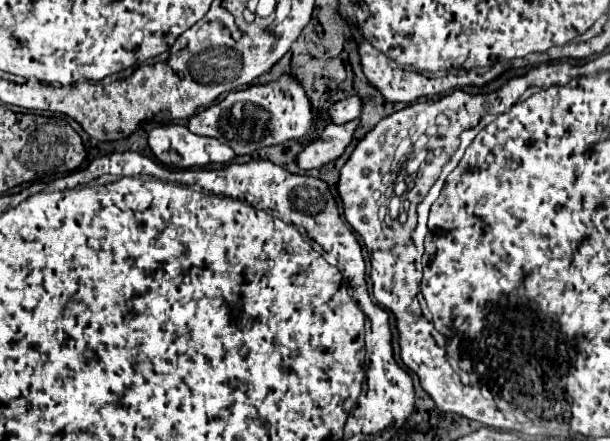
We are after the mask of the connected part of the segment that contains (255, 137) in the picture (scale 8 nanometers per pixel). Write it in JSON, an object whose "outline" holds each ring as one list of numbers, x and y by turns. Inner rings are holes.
{"outline":[[283,74,279,80,267,85,252,84,248,90,236,90,222,102,198,112,198,116,188,120,190,130,218,138,238,156,282,144,286,140,298,140,310,130,310,124,310,102,301,84,289,74]]}

